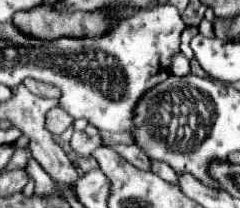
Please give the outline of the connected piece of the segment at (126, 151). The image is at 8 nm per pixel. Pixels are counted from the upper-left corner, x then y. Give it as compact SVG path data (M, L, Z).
M113 145L113 149L115 149L121 157L125 157L129 163L137 165L139 169L149 171L149 159L147 159L145 153L139 151L137 145Z

